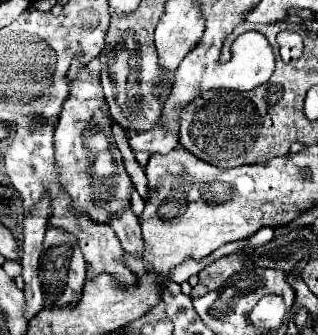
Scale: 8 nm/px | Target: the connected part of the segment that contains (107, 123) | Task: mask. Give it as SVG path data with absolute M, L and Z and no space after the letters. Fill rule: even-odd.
M78 53L70 65L68 71L68 97L62 105L62 113L54 131L54 147L56 147L56 161L60 165L60 183L64 185L66 193L72 197L74 205L72 209L80 209L88 213L94 221L106 223L114 211L124 207L124 203L130 205L130 177L126 183L112 183L120 181L122 173L122 157L120 151L112 139L112 121L108 115L108 107L102 95L100 81L88 71L88 67L82 63L82 55ZM100 153L112 153L114 159L114 173L110 173L106 179L100 179L94 171L96 159Z

